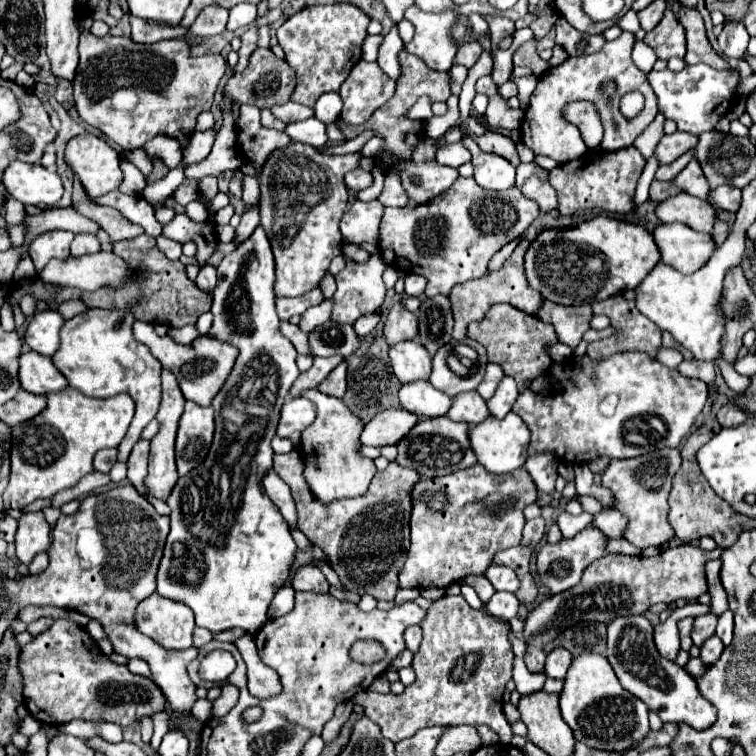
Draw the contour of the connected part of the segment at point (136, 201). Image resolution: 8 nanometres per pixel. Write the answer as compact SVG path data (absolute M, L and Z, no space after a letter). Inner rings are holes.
M112 191L112 193L106 193L98 199L94 199L94 201L98 205L114 207L132 223L138 223L144 229L144 233L148 233L152 237L158 237L162 233L162 225L156 221L154 209L144 197L134 197L134 195L124 195L120 191Z

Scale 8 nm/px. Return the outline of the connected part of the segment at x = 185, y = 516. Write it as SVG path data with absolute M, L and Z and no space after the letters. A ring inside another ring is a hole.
M256 227L246 245L238 247L222 259L218 265L218 283L212 293L212 315L214 325L210 337L232 341L240 355L236 365L224 383L224 389L214 397L212 407L216 413L216 433L212 449L200 469L194 469L188 477L180 477L168 507L172 509L170 535L164 547L164 555L156 573L156 593L188 605L196 615L196 625L206 627L212 633L242 627L250 635L260 631L268 621L266 611L274 593L284 585L288 569L296 551L296 543L290 535L288 523L284 523L282 513L272 505L270 497L260 487L262 475L272 467L270 439L276 433L276 423L280 419L280 409L284 399L298 379L300 371L296 367L296 349L280 333L280 319L274 309L274 255L270 241L262 227Z

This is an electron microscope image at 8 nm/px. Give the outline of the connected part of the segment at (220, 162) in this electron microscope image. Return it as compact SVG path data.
M222 105L222 117L224 123L216 135L216 141L212 145L212 151L208 157L199 163L185 168L185 176L188 179L201 179L206 175L218 177L224 171L234 171L242 165L242 159L236 151L236 129L234 129L234 117L230 113L230 105Z

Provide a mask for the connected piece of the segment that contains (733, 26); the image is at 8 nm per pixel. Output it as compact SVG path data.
M732 21L732 23L724 25L724 31L720 33L718 43L720 43L720 49L728 57L742 59L746 53L746 47L748 47L748 39L750 39L750 35L748 35L746 27L740 21Z

